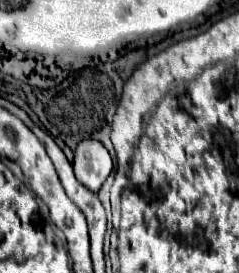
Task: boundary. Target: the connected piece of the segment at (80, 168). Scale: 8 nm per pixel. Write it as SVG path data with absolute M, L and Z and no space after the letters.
M81 141L75 149L73 169L79 183L97 193L113 169L109 151L99 141Z

